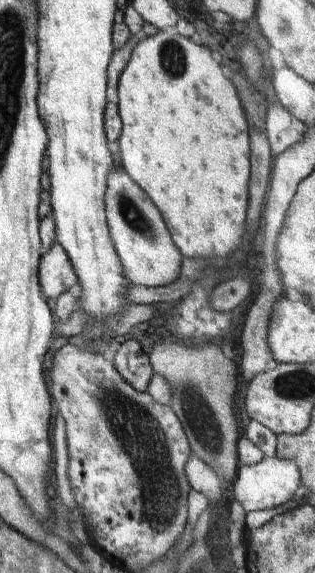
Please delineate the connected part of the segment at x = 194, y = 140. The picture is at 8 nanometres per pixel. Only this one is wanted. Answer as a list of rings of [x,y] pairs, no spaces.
[[[158,32],[154,36],[142,36],[138,44],[132,48],[130,60],[124,66],[120,80],[118,80],[118,116],[122,120],[122,134],[118,138],[120,146],[120,164],[122,170],[146,192],[146,196],[152,200],[152,204],[158,208],[158,212],[164,218],[164,224],[168,228],[168,234],[180,254],[184,258],[208,258],[208,260],[224,260],[230,256],[240,244],[246,230],[246,182],[248,182],[248,136],[246,136],[246,122],[242,116],[242,108],[238,104],[234,86],[222,76],[220,66],[210,58],[210,52],[202,48],[202,44],[194,44],[192,40],[180,36],[180,34],[168,34]]]

